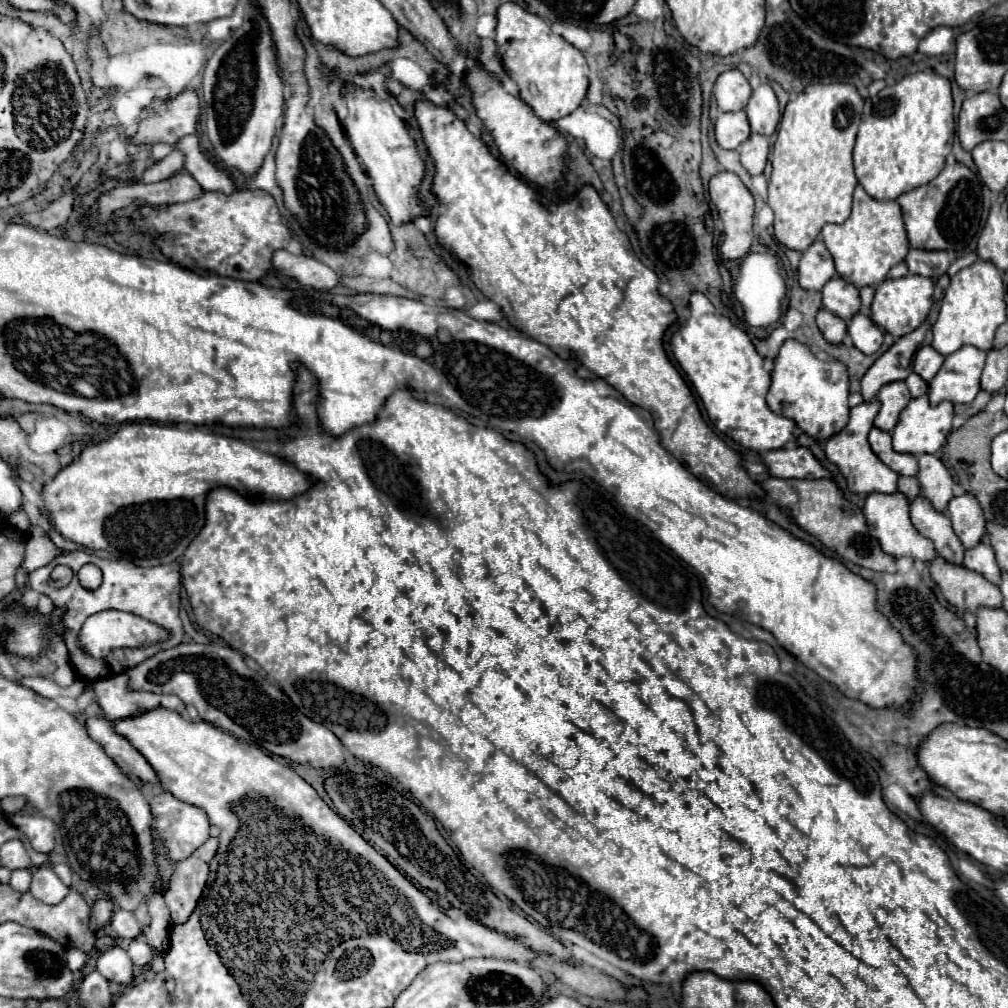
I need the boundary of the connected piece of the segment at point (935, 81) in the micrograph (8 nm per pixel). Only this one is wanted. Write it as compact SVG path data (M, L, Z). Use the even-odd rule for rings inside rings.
M920 71L906 75L892 87L884 87L876 97L864 101L862 121L858 127L858 137L854 145L854 171L858 183L864 191L878 199L896 199L900 193L912 191L926 185L940 173L946 163L946 155L952 151L954 141L954 115L952 115L952 93L950 81L934 71Z

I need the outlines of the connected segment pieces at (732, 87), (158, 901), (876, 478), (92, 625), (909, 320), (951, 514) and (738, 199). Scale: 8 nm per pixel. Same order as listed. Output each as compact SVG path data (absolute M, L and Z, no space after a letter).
M730 69L724 71L714 85L714 97L718 103L718 109L724 113L730 111L742 111L748 105L748 99L752 95L748 79L738 71Z
M158 891L158 895L154 895L148 901L148 911L152 917L152 923L148 929L144 929L144 939L152 949L158 949L160 955L164 955L162 951L162 941L168 937L168 929L170 929L170 913L168 907L164 905L164 897L162 891Z
M874 399L870 403L860 403L858 407L850 409L850 421L848 425L836 433L834 437L830 437L824 446L824 452L828 461L834 463L840 473L844 475L848 489L856 495L870 495L870 493L896 493L896 481L898 475L892 473L892 469L888 469L870 449L868 445L868 433L874 425L874 417L878 415L880 403Z
M116 609L100 611L96 615L90 615L86 619L86 623L82 625L80 633L78 633L80 649L84 653L92 655L94 659L104 659L114 649L122 649L122 647L136 649L136 647L146 647L146 645L160 643L160 641L166 641L166 639L170 639L170 631L166 631L164 627L160 627L160 625L156 625L156 623L144 619L144 617L138 617L134 613L116 611Z
M906 275L900 279L886 279L876 287L876 295L870 305L870 319L874 321L874 325L886 329L894 337L908 335L928 317L928 311L932 307L932 293L934 283L928 277Z
M970 493L954 497L948 505L946 515L952 521L954 533L962 541L964 549L972 549L982 541L986 533L986 521L976 497L972 497Z
M720 171L710 179L710 199L718 209L718 215L724 223L724 241L720 245L720 253L724 259L730 261L738 261L742 259L750 247L752 247L752 217L754 217L754 197L750 195L750 191L744 187L744 183L738 179L736 173L730 171Z

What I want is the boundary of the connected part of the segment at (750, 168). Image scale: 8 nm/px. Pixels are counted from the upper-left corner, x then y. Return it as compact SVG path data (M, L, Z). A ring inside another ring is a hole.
M750 133L748 141L744 141L738 147L740 153L740 163L744 165L744 169L750 175L760 175L766 167L766 157L768 157L768 137L758 135L758 133Z

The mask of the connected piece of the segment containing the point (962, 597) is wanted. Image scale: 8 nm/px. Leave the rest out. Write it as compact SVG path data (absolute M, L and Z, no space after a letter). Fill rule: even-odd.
M936 557L930 565L930 577L942 589L944 599L960 613L976 615L980 607L1002 607L1000 589L962 565L948 565Z

